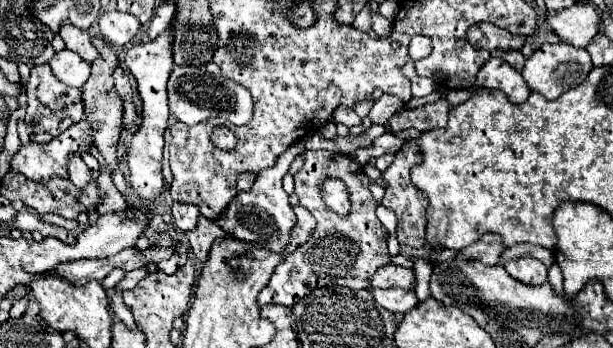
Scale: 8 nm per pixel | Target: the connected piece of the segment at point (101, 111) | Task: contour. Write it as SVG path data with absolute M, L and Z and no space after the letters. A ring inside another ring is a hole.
M95 38L93 46L97 48L99 58L91 64L91 76L85 82L85 86L81 88L81 98L83 98L85 118L93 124L93 140L97 140L97 148L105 156L107 166L117 168L115 152L117 152L117 134L121 130L121 116L123 116L121 108L123 108L123 104L121 104L121 98L117 96L117 92L113 88L113 70L117 68L115 64L119 64L119 60L117 60L115 48L109 42L105 42L101 38Z

